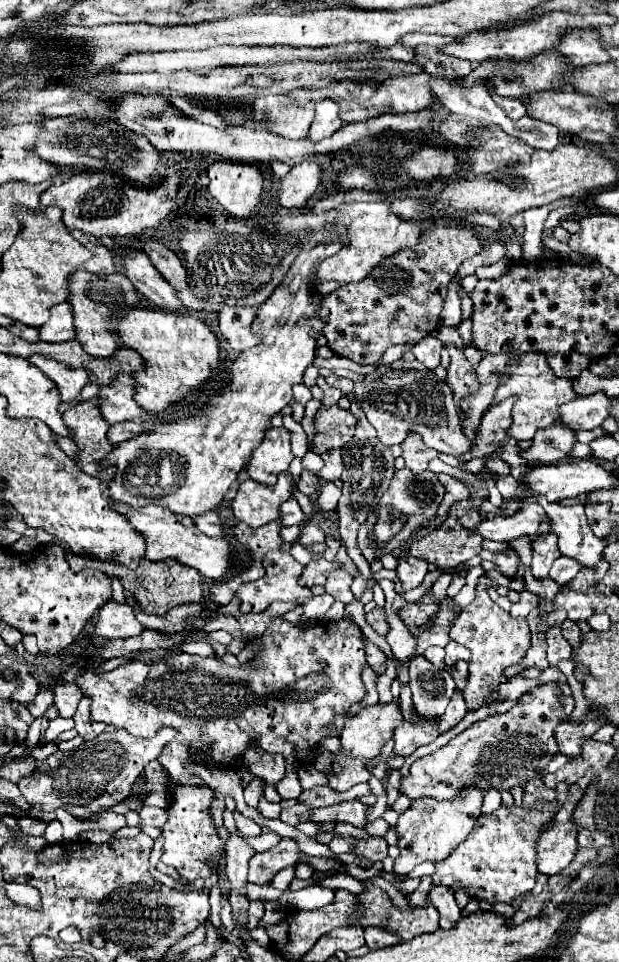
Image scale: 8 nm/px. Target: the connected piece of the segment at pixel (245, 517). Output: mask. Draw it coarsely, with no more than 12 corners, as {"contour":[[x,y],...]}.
{"contour":[[281,473],[275,487],[247,479],[233,515],[249,527],[279,517],[295,481]]}

